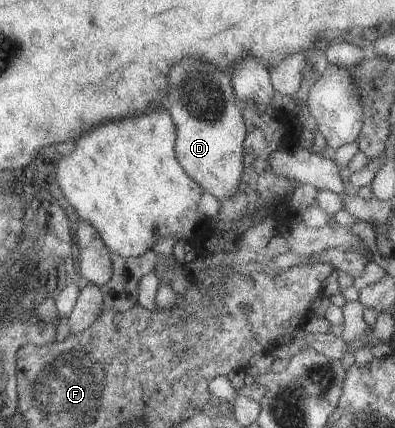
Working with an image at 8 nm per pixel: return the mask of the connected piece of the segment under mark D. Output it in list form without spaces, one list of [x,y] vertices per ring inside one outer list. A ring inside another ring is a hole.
[[[183,59],[175,67],[171,67],[165,93],[165,106],[176,129],[174,152],[179,165],[204,192],[210,193],[219,201],[230,198],[237,191],[244,168],[242,155],[246,127],[230,76],[229,73],[219,71],[216,67],[201,63],[197,59]]]

